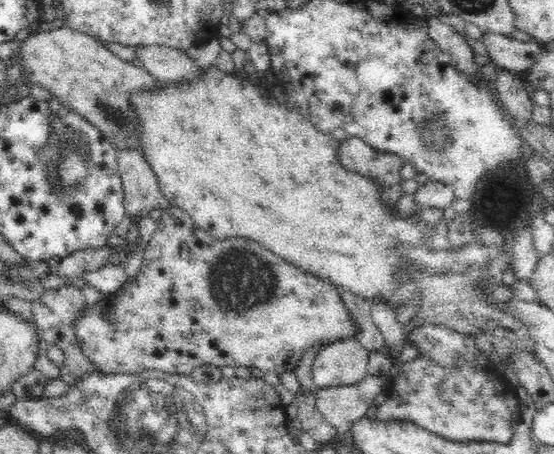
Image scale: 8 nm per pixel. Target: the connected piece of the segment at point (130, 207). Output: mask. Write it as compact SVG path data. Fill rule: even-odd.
M121 151L118 152L118 166L122 179L124 191L125 215L130 215L132 219L143 217L149 214L152 209L167 208L167 198L161 193L157 181L156 173L147 163L141 151Z

